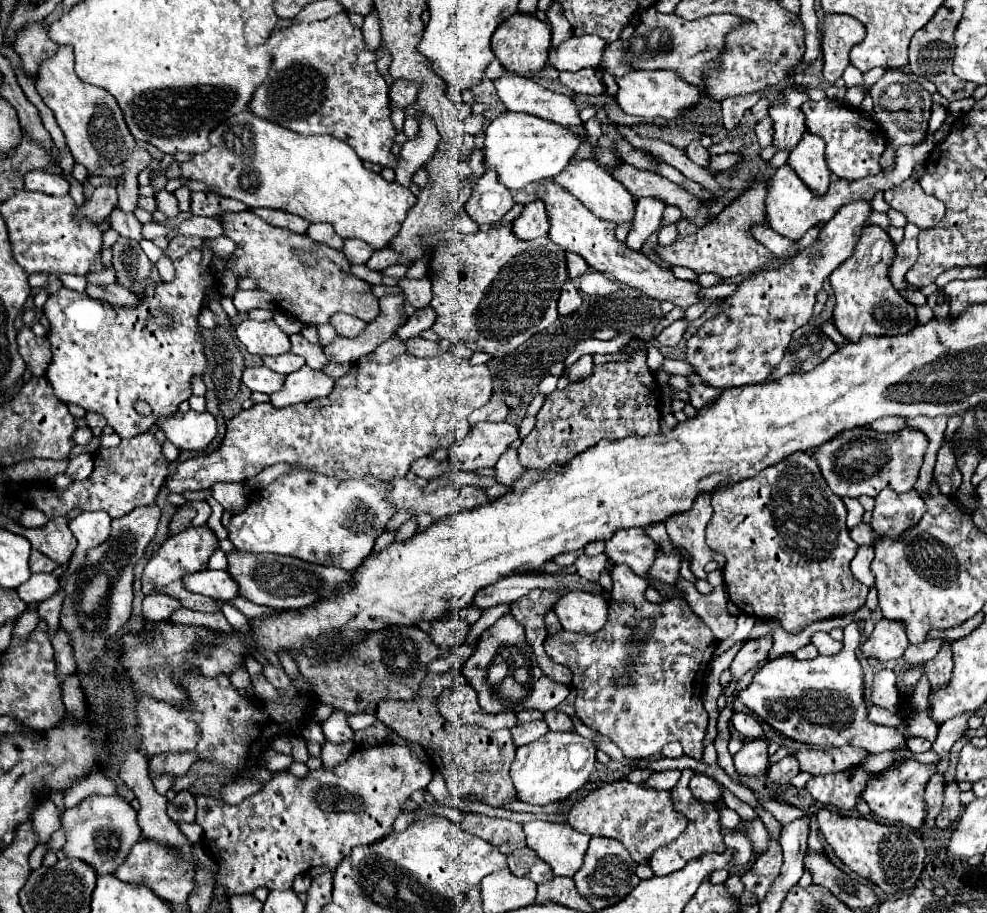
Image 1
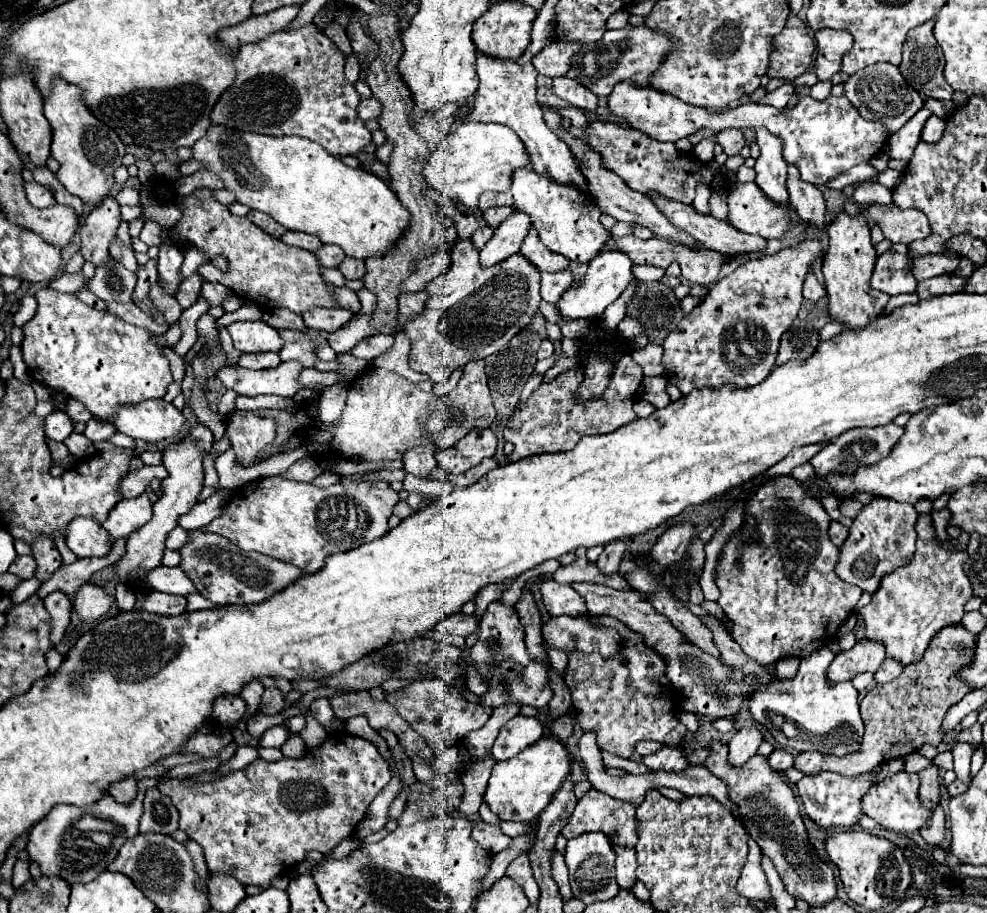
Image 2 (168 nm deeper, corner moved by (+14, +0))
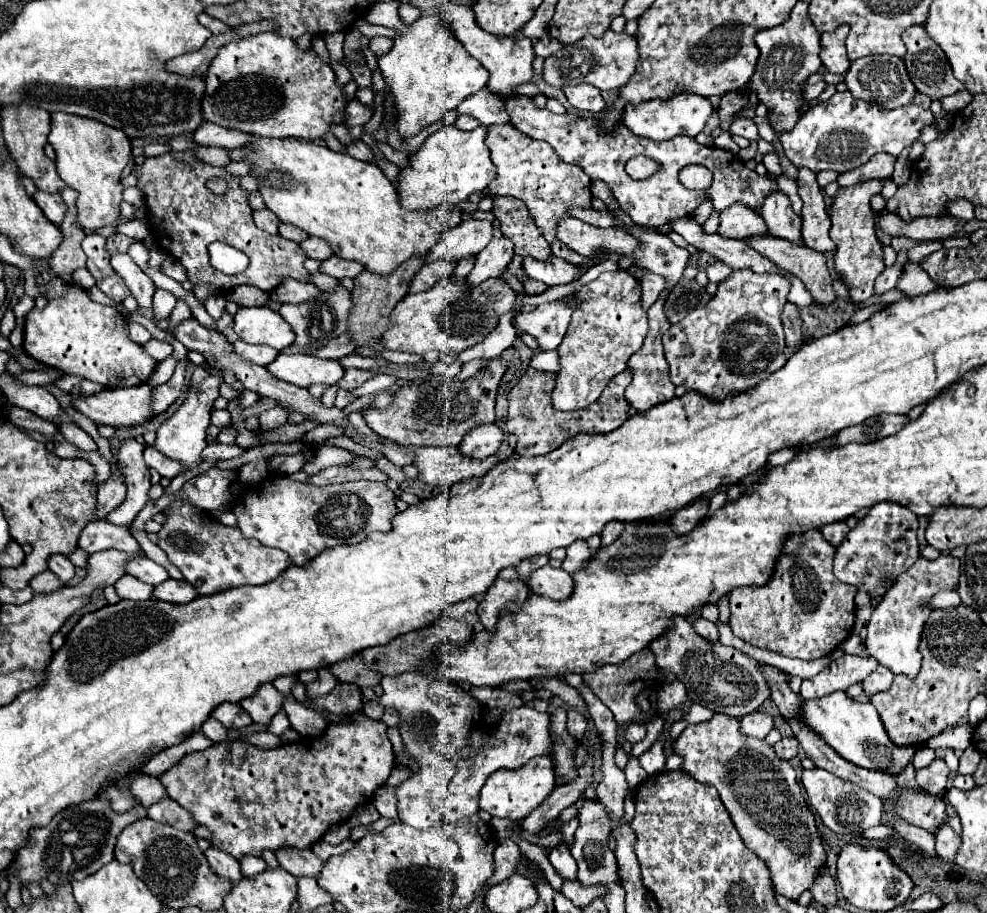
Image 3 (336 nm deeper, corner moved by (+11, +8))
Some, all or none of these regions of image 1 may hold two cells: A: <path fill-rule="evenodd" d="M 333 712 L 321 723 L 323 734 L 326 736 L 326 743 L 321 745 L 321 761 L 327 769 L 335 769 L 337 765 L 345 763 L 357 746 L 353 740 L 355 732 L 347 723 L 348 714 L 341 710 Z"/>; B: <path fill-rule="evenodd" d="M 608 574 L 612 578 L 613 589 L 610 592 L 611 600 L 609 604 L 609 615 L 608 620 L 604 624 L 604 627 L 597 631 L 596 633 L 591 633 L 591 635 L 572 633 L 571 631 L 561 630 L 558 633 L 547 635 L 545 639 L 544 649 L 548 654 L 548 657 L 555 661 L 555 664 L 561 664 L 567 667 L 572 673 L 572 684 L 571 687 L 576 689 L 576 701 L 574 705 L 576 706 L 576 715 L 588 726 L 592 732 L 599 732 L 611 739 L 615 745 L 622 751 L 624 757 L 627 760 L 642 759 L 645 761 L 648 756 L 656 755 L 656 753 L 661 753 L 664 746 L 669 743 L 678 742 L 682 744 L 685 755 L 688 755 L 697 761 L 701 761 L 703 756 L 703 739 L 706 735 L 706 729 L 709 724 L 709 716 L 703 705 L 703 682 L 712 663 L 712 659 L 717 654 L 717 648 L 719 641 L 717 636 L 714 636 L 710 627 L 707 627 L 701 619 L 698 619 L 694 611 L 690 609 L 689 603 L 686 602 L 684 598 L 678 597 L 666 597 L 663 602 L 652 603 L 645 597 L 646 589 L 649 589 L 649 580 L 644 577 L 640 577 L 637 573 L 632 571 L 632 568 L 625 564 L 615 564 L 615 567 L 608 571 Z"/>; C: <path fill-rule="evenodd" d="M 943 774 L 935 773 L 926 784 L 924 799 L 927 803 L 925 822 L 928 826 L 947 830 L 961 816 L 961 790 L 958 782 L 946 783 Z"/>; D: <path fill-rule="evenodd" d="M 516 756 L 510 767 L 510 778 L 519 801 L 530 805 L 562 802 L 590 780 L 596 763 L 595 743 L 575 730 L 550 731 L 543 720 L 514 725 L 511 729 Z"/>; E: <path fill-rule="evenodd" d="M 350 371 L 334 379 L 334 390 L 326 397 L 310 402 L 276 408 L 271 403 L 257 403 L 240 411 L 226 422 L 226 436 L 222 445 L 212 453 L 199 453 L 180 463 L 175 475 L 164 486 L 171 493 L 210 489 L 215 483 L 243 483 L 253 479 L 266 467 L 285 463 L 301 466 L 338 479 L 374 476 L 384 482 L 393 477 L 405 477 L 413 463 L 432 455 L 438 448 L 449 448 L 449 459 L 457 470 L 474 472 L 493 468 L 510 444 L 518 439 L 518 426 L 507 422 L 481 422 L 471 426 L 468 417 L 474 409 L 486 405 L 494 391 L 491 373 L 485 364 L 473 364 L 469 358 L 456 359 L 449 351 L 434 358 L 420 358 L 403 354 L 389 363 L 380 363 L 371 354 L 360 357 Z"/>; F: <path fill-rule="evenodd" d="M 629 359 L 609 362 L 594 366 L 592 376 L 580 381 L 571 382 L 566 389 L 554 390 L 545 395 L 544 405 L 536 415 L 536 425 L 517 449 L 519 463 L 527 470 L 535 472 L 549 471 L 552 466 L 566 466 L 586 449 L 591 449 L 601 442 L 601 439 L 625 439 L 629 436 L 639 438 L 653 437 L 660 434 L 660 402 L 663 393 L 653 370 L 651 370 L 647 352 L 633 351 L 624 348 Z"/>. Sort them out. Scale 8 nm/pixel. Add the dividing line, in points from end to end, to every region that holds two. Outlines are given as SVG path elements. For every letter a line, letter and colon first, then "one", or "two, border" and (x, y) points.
A: two, border (326, 740), (336, 744), (353, 740)
B: one
C: two, border (946, 783), (942, 791), (942, 805), (935, 816), (935, 825)
D: two, border (549, 730), (545, 735), (532, 742), (516, 747)
E: two, border (471, 426), (465, 435), (455, 440), (448, 447)
F: one

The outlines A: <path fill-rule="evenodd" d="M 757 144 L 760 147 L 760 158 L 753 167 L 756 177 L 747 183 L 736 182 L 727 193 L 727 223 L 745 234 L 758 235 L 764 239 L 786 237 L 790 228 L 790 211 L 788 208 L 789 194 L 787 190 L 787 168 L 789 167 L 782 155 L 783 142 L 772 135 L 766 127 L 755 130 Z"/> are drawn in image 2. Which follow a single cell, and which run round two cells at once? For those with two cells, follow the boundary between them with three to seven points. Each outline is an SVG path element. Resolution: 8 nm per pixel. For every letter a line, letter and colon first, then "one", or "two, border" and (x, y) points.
A: two, border (754, 181), (756, 186), (768, 198), (780, 205), (787, 205)

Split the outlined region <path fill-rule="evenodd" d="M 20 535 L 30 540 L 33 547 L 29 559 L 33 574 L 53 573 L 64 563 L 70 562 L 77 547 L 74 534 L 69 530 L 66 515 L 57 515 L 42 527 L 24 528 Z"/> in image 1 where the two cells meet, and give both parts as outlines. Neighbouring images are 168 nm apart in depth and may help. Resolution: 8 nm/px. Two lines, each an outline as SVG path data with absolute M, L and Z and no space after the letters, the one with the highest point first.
M57 515L42 527L24 528L20 531L20 535L30 540L33 550L44 553L50 559L57 561L60 566L70 562L77 547L74 534L69 530L66 515Z
M31 550L29 559L30 570L33 574L37 573L53 573L54 570L60 567L57 561L54 561L41 553L38 550Z

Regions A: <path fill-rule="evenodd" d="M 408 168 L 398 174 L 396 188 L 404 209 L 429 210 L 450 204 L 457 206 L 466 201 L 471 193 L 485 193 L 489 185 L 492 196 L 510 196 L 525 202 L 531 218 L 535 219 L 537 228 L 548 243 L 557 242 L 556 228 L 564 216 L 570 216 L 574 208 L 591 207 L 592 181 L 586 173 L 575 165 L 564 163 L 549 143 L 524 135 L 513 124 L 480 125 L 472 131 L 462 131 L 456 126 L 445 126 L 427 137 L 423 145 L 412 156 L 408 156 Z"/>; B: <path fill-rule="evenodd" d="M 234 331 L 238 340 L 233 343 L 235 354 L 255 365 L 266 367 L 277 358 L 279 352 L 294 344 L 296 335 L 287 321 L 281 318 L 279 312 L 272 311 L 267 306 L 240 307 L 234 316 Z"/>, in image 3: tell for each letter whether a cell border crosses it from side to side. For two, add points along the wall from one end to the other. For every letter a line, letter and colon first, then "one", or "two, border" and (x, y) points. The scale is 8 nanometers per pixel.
A: two, border (490, 126), (486, 132), (484, 142), (496, 169), (496, 175), (488, 184)
B: two, border (238, 340), (242, 339), (249, 343), (264, 343), (279, 351)

